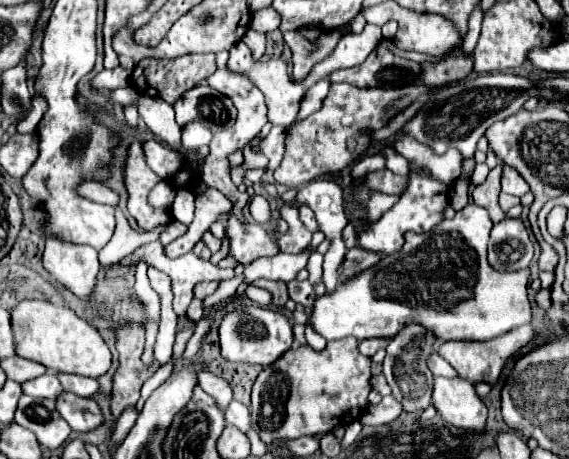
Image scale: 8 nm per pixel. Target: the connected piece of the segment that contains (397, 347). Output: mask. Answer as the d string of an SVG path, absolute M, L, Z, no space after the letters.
M407 326L393 338L387 346L387 356L383 362L383 376L391 386L393 398L403 406L403 412L423 412L431 404L431 390L433 390L433 374L427 368L427 358L435 346L433 334L421 330L421 326Z

